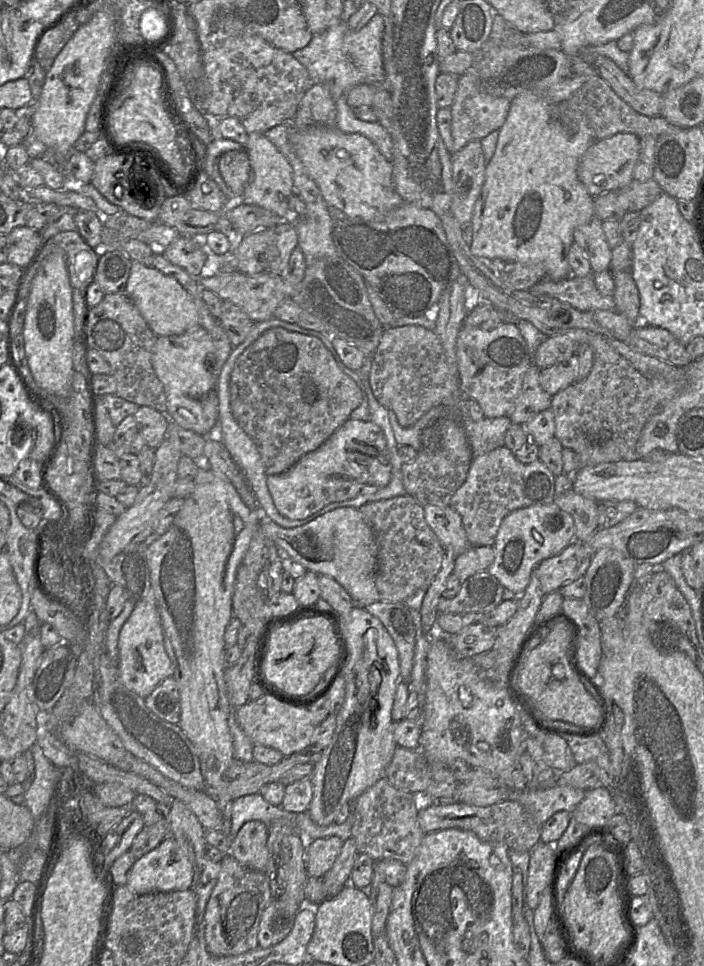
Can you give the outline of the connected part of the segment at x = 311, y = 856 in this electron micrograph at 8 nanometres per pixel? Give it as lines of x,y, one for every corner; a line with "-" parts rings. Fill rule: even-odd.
337,836
307,841
305,846
307,875
322,878
332,868
343,843

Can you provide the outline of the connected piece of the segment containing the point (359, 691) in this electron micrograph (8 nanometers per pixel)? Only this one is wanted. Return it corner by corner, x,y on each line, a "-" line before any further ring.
354,604
353,609
348,616
341,617
338,613
337,620
345,642
345,655
341,675
343,676
345,681
346,694
344,704
341,710
336,714
336,728
334,730
332,739
328,746
322,751
319,761
314,764
313,772
310,778
313,786
313,797
307,813
311,817
311,819
320,826
328,826
332,824
336,813
343,804
354,802
362,793
364,793
366,790
376,784
380,779
384,778
385,770
391,762
394,751
397,747
397,743
393,735
393,719
391,716
397,685
401,680
399,654
396,645
381,621
375,616
371,615
361,606
355,606

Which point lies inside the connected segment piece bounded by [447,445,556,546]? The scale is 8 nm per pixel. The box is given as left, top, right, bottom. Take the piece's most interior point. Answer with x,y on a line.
497,483

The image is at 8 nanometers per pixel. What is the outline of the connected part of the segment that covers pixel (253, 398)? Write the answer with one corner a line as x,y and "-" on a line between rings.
281,327
263,332
238,357
231,372
229,392
232,414
255,443
267,475
287,471
303,455
320,447
362,402
358,383
340,370
319,339

